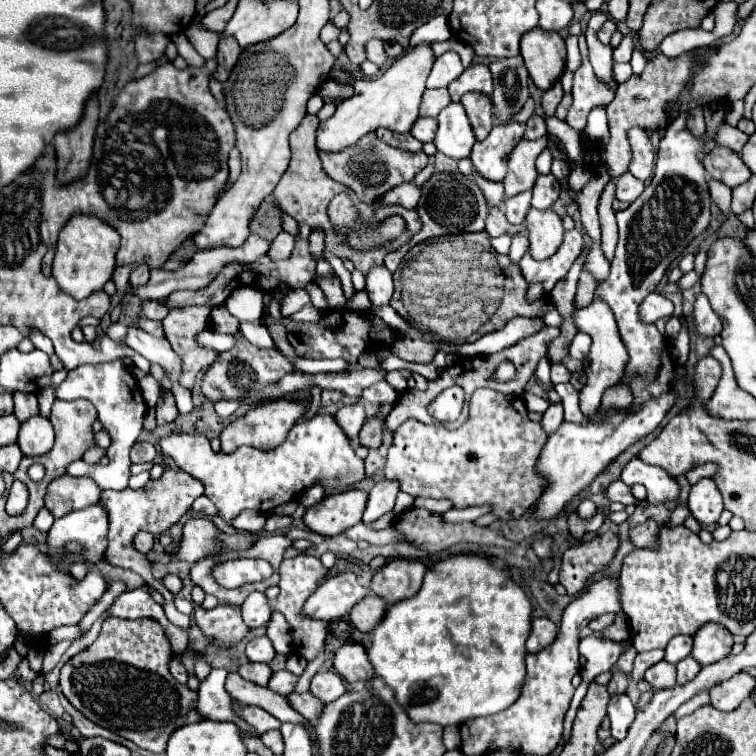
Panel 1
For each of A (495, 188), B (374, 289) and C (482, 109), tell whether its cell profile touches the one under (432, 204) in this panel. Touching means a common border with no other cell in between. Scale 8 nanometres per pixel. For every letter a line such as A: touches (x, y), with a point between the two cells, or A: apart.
A: touches (481, 190)
B: touches (387, 268)
C: apart

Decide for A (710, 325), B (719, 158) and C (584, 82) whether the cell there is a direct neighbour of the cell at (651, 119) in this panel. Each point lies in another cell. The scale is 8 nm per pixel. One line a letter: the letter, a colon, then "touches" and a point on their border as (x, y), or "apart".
A: apart
B: apart
C: touches (613, 98)

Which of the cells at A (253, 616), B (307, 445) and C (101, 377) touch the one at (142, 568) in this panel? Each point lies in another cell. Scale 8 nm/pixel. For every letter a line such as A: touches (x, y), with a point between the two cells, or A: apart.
A: apart
B: touches (192, 477)
C: touches (114, 489)

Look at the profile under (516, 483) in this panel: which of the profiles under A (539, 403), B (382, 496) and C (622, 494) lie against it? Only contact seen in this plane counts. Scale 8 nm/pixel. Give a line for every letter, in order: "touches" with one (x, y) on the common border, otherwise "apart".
A: touches (524, 403)
B: touches (394, 479)
C: apart

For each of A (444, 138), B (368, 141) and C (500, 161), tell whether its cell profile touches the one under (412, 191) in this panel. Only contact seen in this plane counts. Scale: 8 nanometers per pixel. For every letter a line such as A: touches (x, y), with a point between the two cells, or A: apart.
A: apart
B: touches (394, 187)
C: apart

